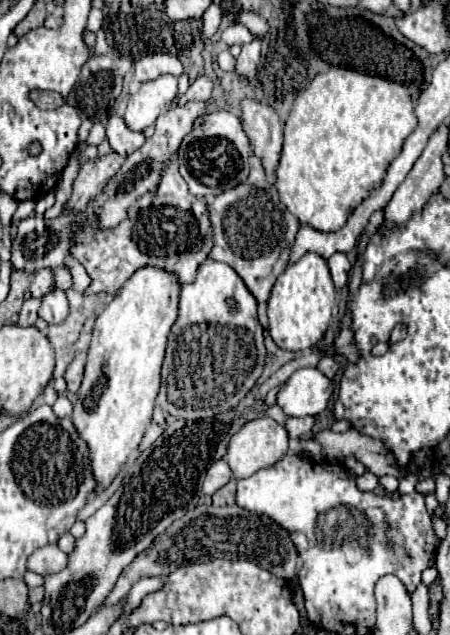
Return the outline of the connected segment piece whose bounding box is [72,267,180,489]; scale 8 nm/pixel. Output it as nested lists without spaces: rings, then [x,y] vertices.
[[[140,267],[96,319],[72,421],[90,447],[98,489],[116,477],[150,427],[166,341],[178,317],[178,295],[178,275],[160,267]]]

